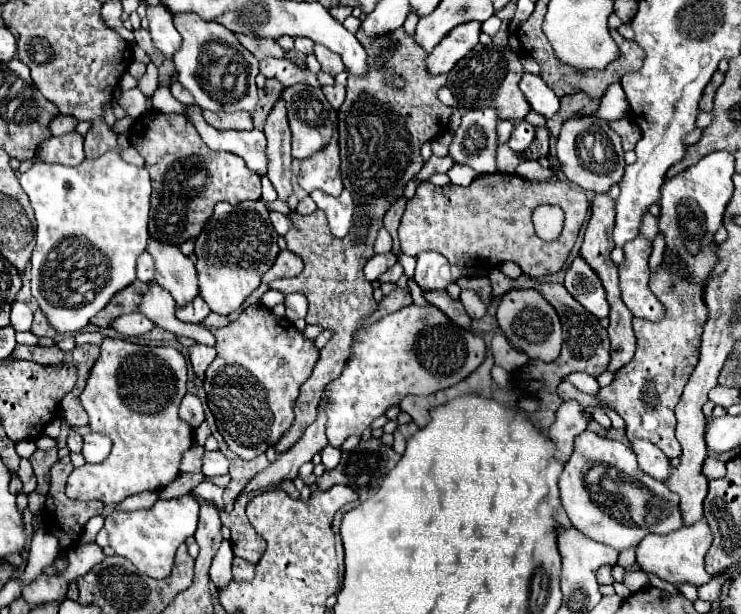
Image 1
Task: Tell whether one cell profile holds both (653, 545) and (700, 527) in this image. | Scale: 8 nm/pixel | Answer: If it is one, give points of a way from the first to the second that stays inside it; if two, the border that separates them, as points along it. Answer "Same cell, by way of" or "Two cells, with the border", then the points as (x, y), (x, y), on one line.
Same cell, by way of (659, 551)

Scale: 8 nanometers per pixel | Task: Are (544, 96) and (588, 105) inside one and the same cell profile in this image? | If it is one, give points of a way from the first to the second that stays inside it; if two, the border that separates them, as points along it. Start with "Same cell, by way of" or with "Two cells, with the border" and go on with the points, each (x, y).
Two cells, with the border (547, 119), (554, 118), (555, 114), (559, 113), (560, 99)

